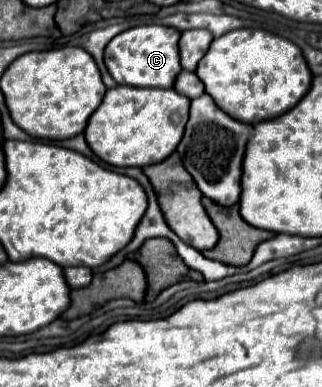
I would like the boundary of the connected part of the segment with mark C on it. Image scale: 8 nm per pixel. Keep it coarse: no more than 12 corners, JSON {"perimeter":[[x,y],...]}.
{"perimeter":[[137,25],[105,47],[119,85],[173,87],[181,33]]}

